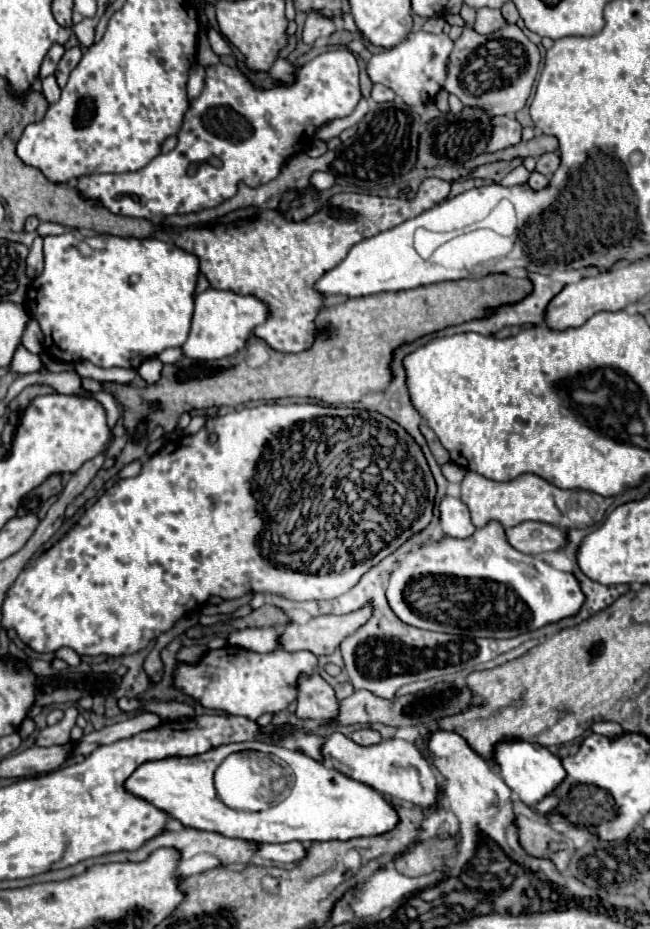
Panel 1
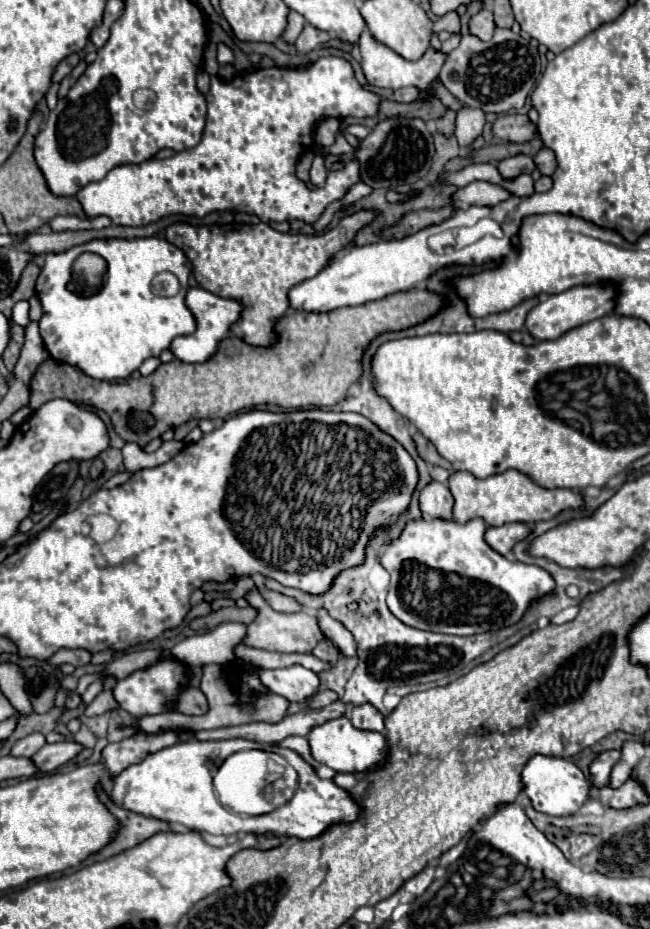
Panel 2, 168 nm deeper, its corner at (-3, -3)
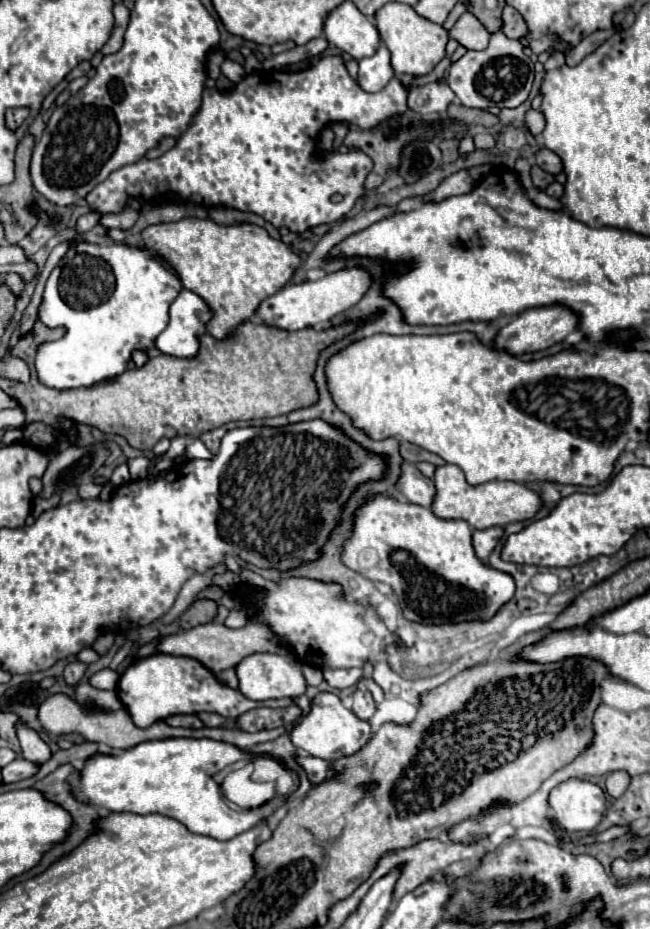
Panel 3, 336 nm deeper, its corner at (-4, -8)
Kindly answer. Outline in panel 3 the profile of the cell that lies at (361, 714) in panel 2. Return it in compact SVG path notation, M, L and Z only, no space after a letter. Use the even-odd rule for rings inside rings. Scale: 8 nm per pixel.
M356 689L356 691L352 693L352 699L354 699L354 703L352 703L354 715L356 715L358 719L362 719L362 721L368 721L368 719L374 715L374 699L372 699L370 691L360 691L360 689Z

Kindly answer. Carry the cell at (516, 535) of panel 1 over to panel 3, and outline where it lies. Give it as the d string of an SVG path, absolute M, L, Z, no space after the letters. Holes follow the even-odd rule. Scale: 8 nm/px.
M490 527L490 529L482 529L482 531L474 531L472 543L474 543L474 551L476 551L478 559L482 559L486 563L502 535L504 535L502 527Z

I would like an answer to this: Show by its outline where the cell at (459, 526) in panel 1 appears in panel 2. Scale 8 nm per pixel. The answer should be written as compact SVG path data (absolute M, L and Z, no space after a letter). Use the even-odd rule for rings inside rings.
M431 480L419 492L419 508L427 518L451 520L453 514L449 512L449 508L453 508L453 496L449 496L449 488L445 488L445 484Z

